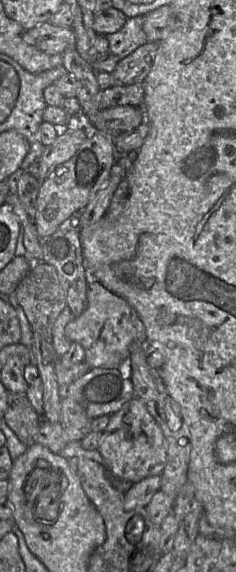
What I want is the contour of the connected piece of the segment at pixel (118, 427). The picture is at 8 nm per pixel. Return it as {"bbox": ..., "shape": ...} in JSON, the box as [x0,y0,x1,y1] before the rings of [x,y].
{"bbox":[98,397,166,483],"shape":[[[136,397],[126,402],[118,412],[110,416],[108,425],[102,432],[98,451],[114,476],[131,483],[161,475],[166,464],[163,432],[146,405]]]}

